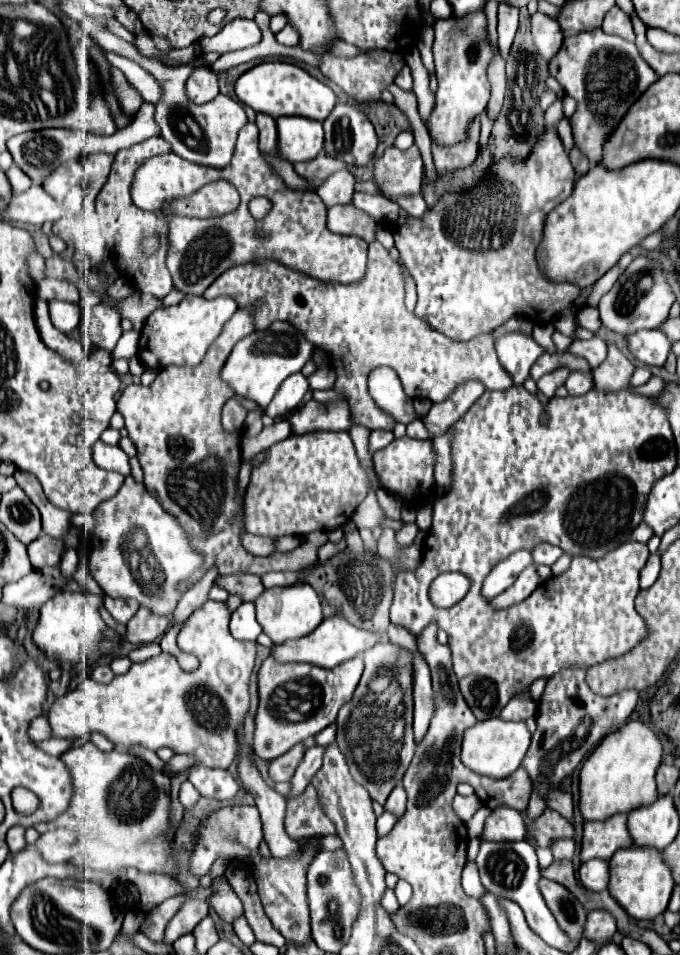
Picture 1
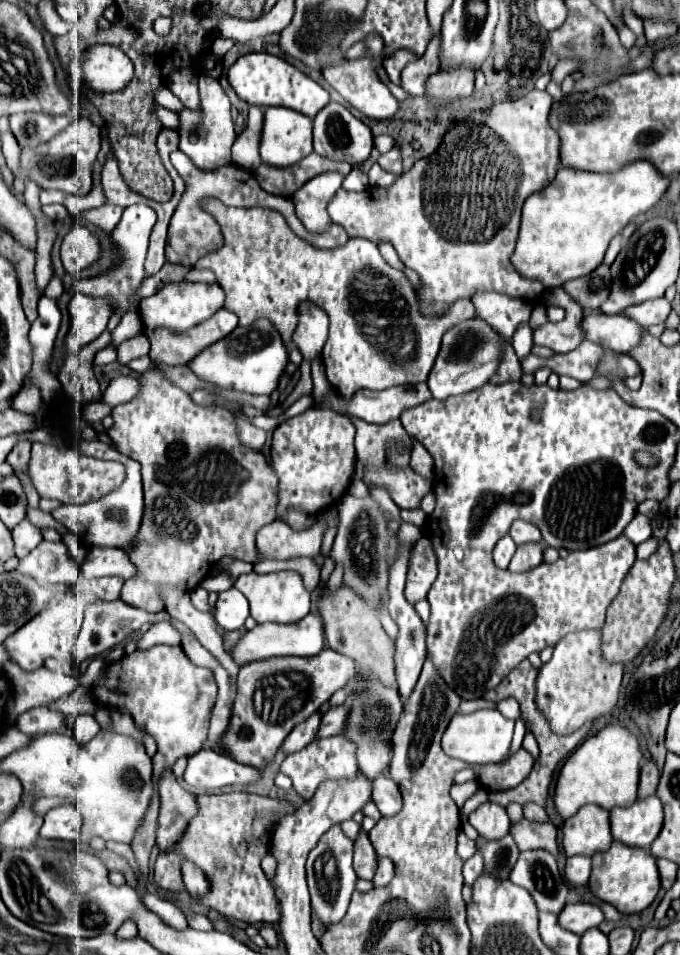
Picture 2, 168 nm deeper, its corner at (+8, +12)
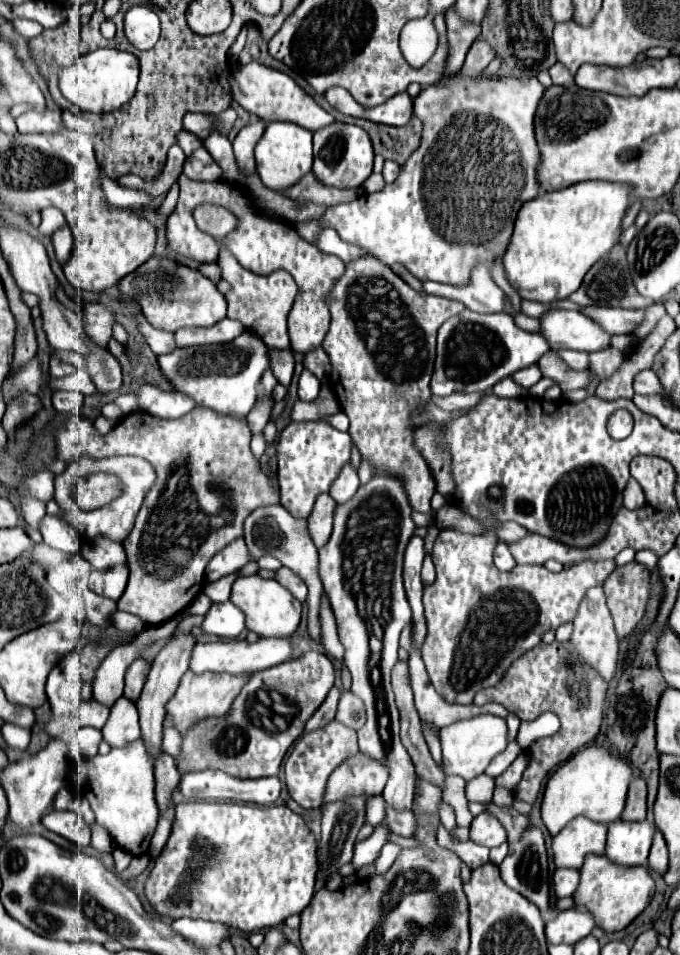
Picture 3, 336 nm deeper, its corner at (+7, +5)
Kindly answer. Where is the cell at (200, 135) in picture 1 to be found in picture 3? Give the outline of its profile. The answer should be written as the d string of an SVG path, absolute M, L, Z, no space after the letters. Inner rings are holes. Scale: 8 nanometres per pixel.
M199 147L191 157L185 159L183 173L195 181L219 181L221 179L221 167L213 161L213 157L207 153L205 147Z

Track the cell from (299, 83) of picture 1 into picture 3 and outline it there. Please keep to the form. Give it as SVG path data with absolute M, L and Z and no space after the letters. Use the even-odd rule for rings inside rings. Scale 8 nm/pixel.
M251 61L247 65L239 65L239 71L235 69L235 65L231 67L231 91L233 91L233 99L249 113L257 115L263 121L291 121L299 127L305 127L307 131L315 133L321 127L327 127L329 123L333 123L333 117L321 109L313 97L309 97L289 75L265 67L257 61ZM237 89L243 95L237 95Z

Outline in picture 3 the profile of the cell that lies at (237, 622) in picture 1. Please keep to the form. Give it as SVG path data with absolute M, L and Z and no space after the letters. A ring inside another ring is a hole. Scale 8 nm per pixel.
M231 601L213 603L211 609L205 613L201 629L203 633L209 633L209 635L235 639L245 629L245 615Z

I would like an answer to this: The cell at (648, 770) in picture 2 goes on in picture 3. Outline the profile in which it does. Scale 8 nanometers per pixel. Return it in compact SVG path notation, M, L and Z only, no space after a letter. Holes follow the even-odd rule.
M637 777L629 785L627 805L625 805L621 819L641 821L641 819L645 819L645 811L647 811L647 783L643 777Z

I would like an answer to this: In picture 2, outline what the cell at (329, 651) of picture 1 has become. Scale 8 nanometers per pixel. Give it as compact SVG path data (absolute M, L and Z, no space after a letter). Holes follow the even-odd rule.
M308 614L300 622L294 624L258 624L254 630L246 632L238 646L234 648L234 662L238 666L254 662L254 660L264 660L272 656L316 656L316 652L322 652L326 648L326 634L324 634L324 620L318 614Z

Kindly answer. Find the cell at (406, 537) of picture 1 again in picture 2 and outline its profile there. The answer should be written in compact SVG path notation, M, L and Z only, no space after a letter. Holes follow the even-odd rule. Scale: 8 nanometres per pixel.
M402 510L402 520L408 522L408 524L414 524L418 528L424 526L424 520L426 520L426 514L422 510Z

